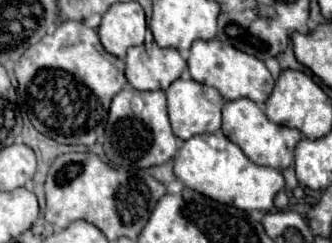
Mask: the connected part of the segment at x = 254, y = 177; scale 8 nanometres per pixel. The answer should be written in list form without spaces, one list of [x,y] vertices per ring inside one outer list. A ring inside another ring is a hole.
[[[203,133],[187,139],[175,157],[175,177],[183,181],[185,187],[243,211],[271,211],[273,197],[285,187],[279,169],[251,163],[245,153],[223,133]]]

